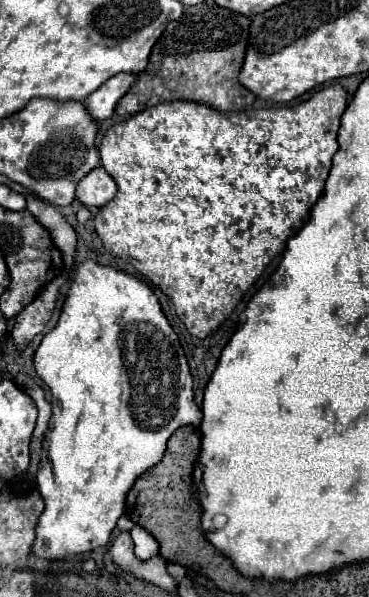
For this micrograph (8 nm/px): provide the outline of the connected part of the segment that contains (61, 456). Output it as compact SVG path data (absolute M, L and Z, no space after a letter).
M83 260L83 262L77 264L77 270L75 270L75 274L71 278L71 284L69 284L67 298L65 298L63 308L61 308L59 322L41 340L41 346L35 352L33 364L35 364L37 374L51 388L51 394L53 394L53 400L51 400L53 416L51 416L49 428L47 428L47 432L43 436L41 466L39 466L39 472L37 472L37 490L41 492L41 496L45 500L45 510L43 510L43 514L39 518L39 524L35 528L37 538L35 538L35 544L33 544L33 552L35 552L35 556L45 558L45 560L63 560L65 556L91 552L91 550L101 548L101 546L105 546L109 542L109 536L111 536L117 520L125 514L125 498L127 498L127 492L131 490L131 486L135 484L135 480L143 472L147 472L149 468L153 468L155 464L161 462L161 458L165 454L165 448L167 448L167 440L177 428L181 428L181 426L199 426L203 414L201 414L199 406L193 400L193 376L189 372L189 364L185 360L179 338L173 332L173 328L169 326L165 314L161 312L159 300L153 294L153 290L145 282L141 282L139 278L135 278L131 274L125 274L123 270L117 270L117 268L97 264L93 260Z

